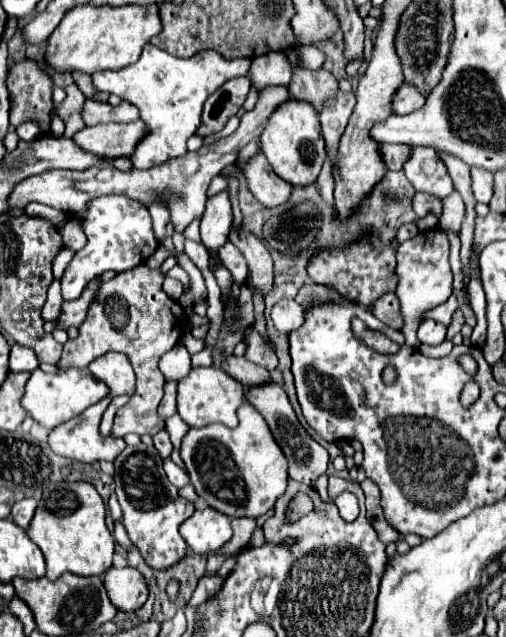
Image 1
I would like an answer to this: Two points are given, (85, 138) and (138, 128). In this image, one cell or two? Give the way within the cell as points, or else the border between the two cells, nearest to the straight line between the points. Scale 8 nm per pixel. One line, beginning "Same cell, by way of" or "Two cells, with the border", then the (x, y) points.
Same cell, by way of (111, 137)

